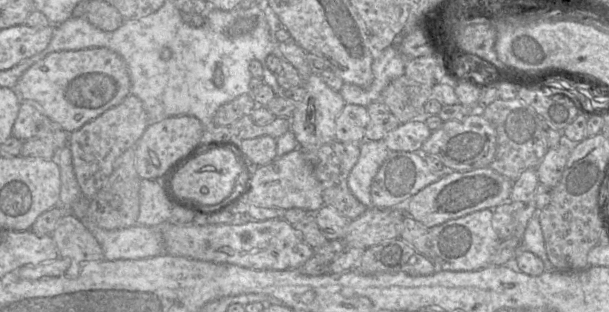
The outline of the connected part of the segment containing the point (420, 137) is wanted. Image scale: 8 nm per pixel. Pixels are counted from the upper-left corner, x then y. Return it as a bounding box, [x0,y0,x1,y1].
[383,118,432,152]

